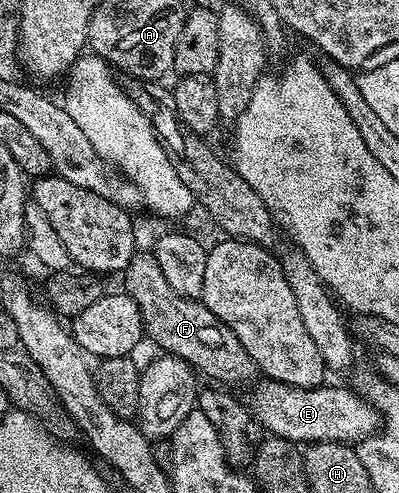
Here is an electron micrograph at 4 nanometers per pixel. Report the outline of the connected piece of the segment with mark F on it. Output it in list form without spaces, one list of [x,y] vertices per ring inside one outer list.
[[[135,251],[130,265],[126,267],[124,279],[126,295],[138,304],[145,335],[149,339],[151,336],[162,347],[159,349],[163,353],[187,360],[203,377],[211,376],[219,380],[214,382],[222,386],[234,386],[230,384],[238,384],[241,380],[256,376],[254,360],[248,350],[240,346],[240,338],[236,338],[236,334],[232,334],[232,330],[228,330],[228,326],[220,322],[220,318],[216,318],[216,314],[212,314],[212,310],[208,310],[201,299],[190,300],[187,296],[176,294],[176,290],[168,286],[153,251]]]

